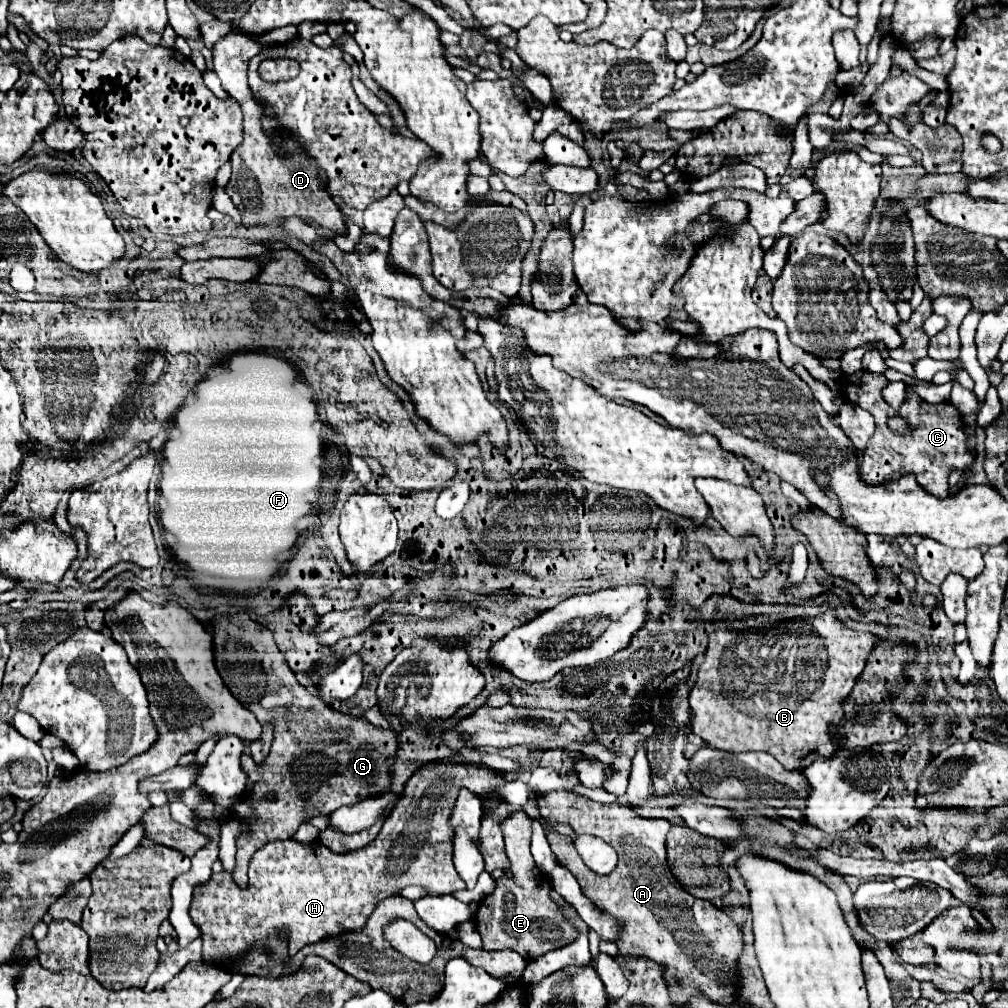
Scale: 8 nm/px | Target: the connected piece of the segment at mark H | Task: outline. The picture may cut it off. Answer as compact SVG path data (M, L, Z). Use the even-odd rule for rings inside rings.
M449 761L429 763L417 769L407 781L403 795L387 815L383 829L373 843L355 851L333 853L319 841L271 841L253 855L249 863L251 879L247 889L241 889L235 883L231 871L213 873L211 879L193 893L193 905L189 907L189 915L201 929L203 961L233 973L235 963L243 959L255 943L285 933L289 955L295 955L305 945L365 925L377 901L407 885L419 885L429 896L463 889L463 881L451 861L453 833L449 833L445 825L449 809L453 807L453 797L457 797L457 789L461 789L461 785L471 793L477 793L482 802L479 850L485 869L490 869L490 873L496 869L511 873L499 825L501 817L511 813L515 807L500 797L503 783L501 775L487 767L453 765Z

